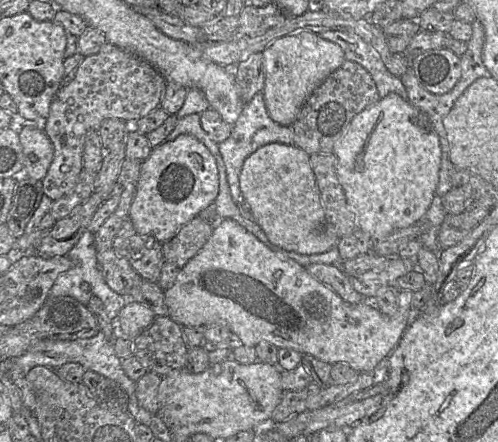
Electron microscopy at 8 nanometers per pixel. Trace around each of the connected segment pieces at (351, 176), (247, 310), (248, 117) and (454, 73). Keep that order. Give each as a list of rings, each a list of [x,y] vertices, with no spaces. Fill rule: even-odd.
[[[390,93],[356,115],[335,143],[332,153],[337,159],[339,183],[356,213],[357,228],[371,237],[372,245],[373,241],[382,240],[395,230],[412,226],[427,213],[439,181],[440,141],[427,114],[399,95]]]
[[[225,218],[219,219],[216,223],[214,223],[212,234],[205,245],[194,257],[192,257],[182,268],[180,268],[174,284],[164,291],[164,299],[168,308],[168,316],[182,327],[220,324],[230,329],[238,344],[255,347],[260,342],[265,341],[275,345],[278,348],[292,348],[301,354],[313,355],[331,364],[339,362],[346,363],[359,373],[365,373],[373,372],[381,360],[388,357],[399,343],[404,331],[416,314],[412,307],[413,294],[414,292],[411,290],[397,291],[399,307],[398,312],[394,316],[387,316],[383,314],[371,300],[364,300],[357,304],[351,304],[344,301],[332,289],[318,281],[314,276],[307,272],[305,267],[299,265],[292,259],[280,258],[275,252],[269,249],[255,235],[247,231],[238,222],[233,219]]]
[[[263,92],[257,93],[252,100],[245,104],[238,120],[231,126],[230,136],[219,144],[219,151],[226,168],[227,181],[233,201],[245,201],[239,184],[239,175],[245,159],[258,148],[269,143],[294,145],[293,129],[291,126],[282,126],[274,122],[268,115]]]
[[[447,48],[434,49],[410,59],[419,84],[432,94],[450,92],[461,78],[461,58]]]

